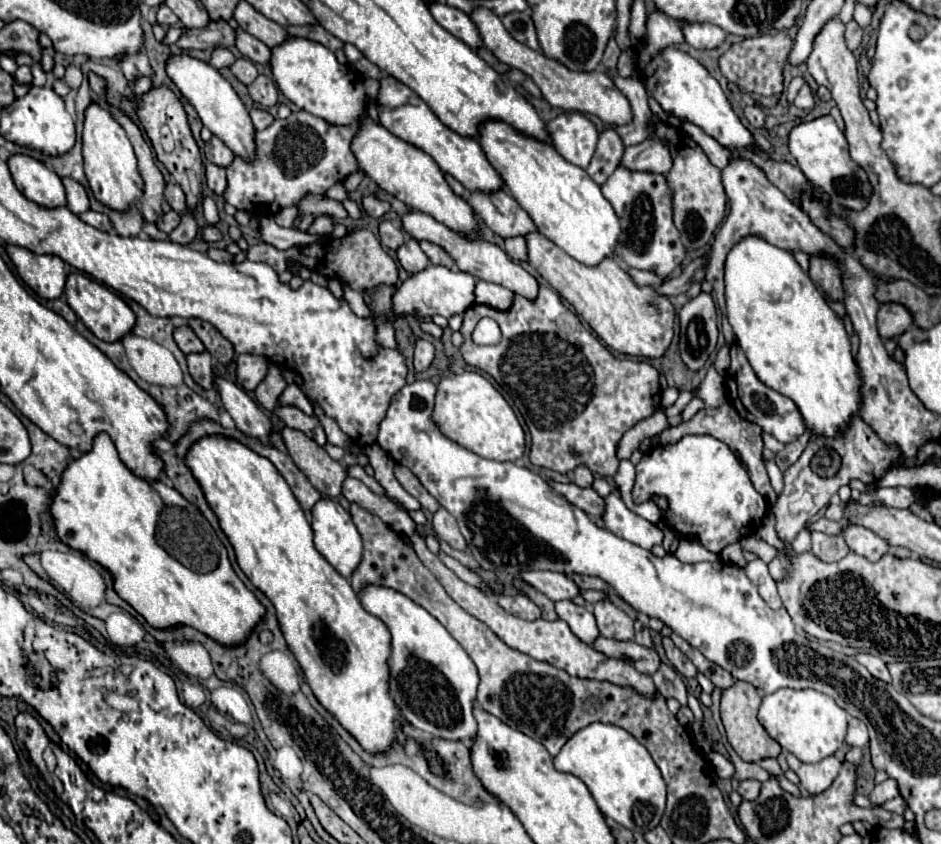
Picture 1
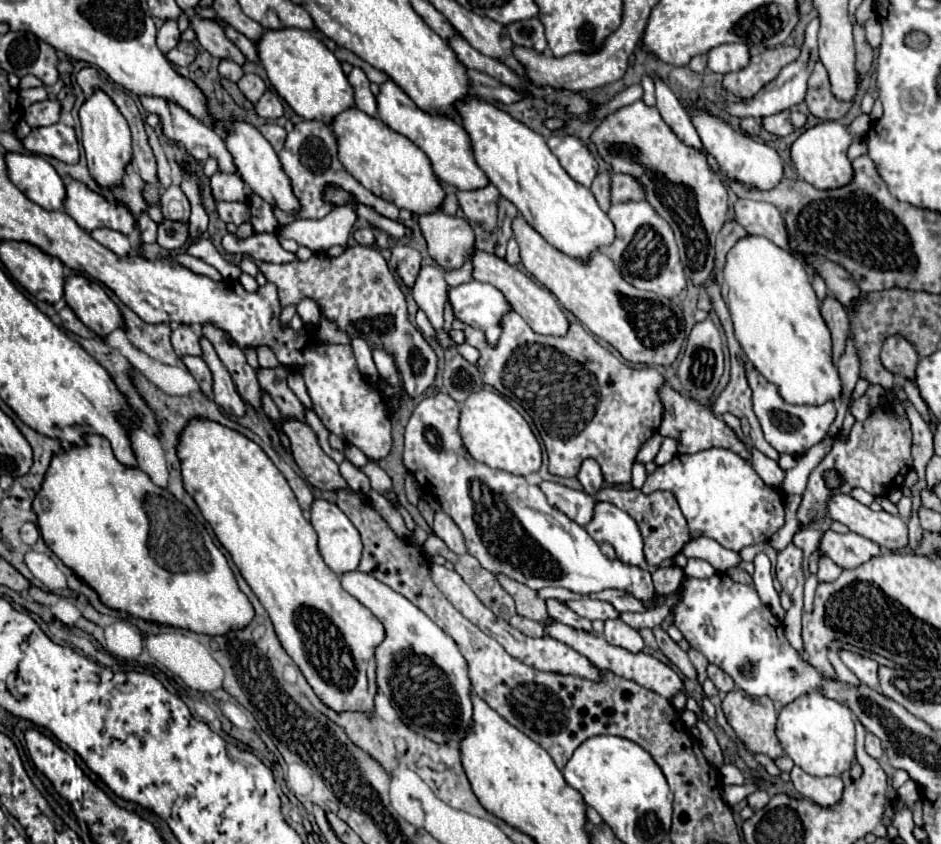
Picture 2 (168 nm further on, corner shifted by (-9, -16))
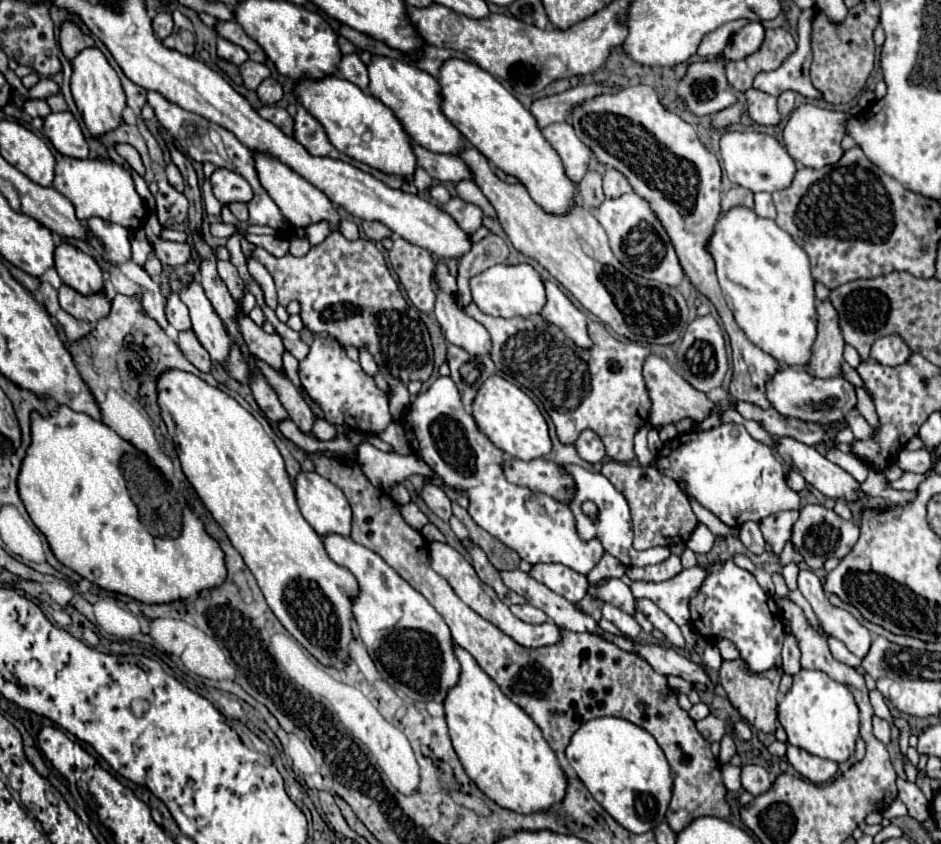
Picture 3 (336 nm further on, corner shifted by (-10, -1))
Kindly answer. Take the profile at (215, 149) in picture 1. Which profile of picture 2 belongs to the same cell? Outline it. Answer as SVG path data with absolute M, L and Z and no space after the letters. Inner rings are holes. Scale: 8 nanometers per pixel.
M215 172L211 176L211 190L215 200L239 200L245 202L245 182L239 174L227 174L227 172Z

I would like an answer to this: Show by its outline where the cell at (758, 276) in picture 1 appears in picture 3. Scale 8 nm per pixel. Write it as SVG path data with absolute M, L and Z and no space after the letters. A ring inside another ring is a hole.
M736 205L718 217L714 233L708 239L708 253L716 263L716 275L722 287L722 295L746 337L780 363L804 367L808 363L812 341L816 339L814 279L810 275L810 263L804 249L772 219L758 217L754 209Z

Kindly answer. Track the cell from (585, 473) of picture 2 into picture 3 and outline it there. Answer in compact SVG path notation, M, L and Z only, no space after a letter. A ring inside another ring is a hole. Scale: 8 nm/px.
M584 429L584 431L580 433L580 437L576 439L574 447L576 447L578 455L580 455L584 461L588 461L588 463L598 463L598 461L602 461L604 455L606 455L606 453L604 453L604 443L600 441L600 437L598 437L592 429Z

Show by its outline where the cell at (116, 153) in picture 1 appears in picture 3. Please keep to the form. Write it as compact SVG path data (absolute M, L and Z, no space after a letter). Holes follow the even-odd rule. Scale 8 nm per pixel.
M86 47L72 59L72 95L76 107L88 127L88 131L96 137L104 131L110 131L122 123L122 111L126 107L126 95L120 83L120 77L108 63L106 55L98 47Z

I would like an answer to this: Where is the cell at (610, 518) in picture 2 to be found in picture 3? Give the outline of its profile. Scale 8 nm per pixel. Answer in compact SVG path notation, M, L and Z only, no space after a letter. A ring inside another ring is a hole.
M560 465L572 479L574 479L574 485L576 485L576 491L574 491L574 497L568 501L568 507L576 519L576 533L580 539L588 541L592 537L600 537L602 545L604 545L604 551L610 553L612 557L616 557L624 567L632 567L632 565L654 565L654 563L662 563L668 555L670 555L670 549L668 547L658 547L658 549L648 549L648 551L636 551L632 547L632 519L630 519L630 509L628 509L628 503L624 499L624 495L620 491L614 489L614 485L598 471L588 471L584 467L578 467L578 465ZM584 501L594 501L600 509L600 515L598 515L598 523L594 523L590 517L586 517L580 509L580 505Z

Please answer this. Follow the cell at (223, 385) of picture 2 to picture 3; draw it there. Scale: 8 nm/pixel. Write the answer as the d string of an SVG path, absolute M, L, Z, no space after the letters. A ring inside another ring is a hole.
M192 279L180 289L180 299L190 309L192 329L198 335L202 347L210 353L212 363L220 365L228 359L230 353L230 335L222 323L222 319L216 315L210 299L206 297L200 281Z

